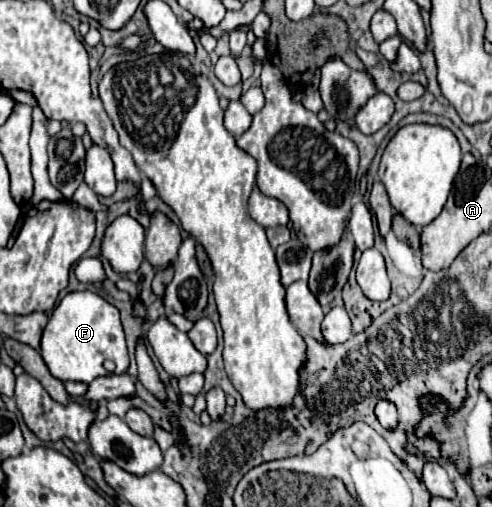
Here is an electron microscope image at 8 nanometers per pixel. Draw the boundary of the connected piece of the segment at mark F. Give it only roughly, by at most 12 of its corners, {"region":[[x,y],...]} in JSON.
{"region":[[67,293],[41,355],[61,381],[129,369],[119,311],[97,293]]}

